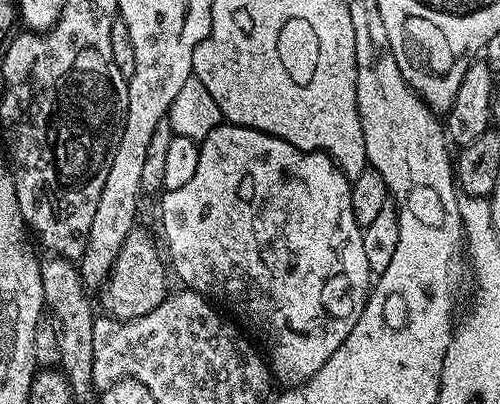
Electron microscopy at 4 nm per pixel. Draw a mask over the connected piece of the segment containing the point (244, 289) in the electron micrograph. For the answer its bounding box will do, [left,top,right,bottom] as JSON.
[162,122,373,385]

